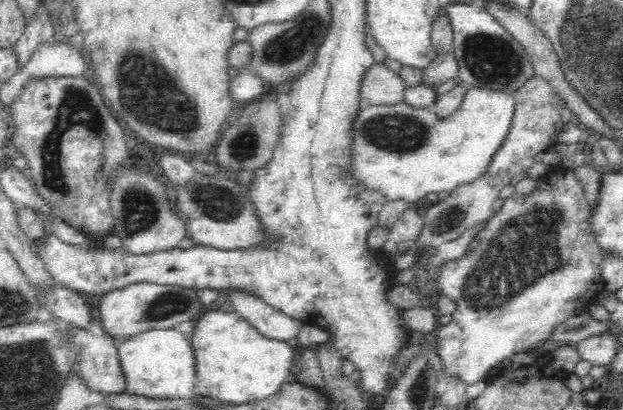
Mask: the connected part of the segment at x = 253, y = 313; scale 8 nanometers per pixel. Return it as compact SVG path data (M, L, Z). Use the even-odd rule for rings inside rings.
M230 290L223 295L232 304L234 312L268 338L281 341L293 340L297 338L304 325L301 320L284 314L253 294Z

